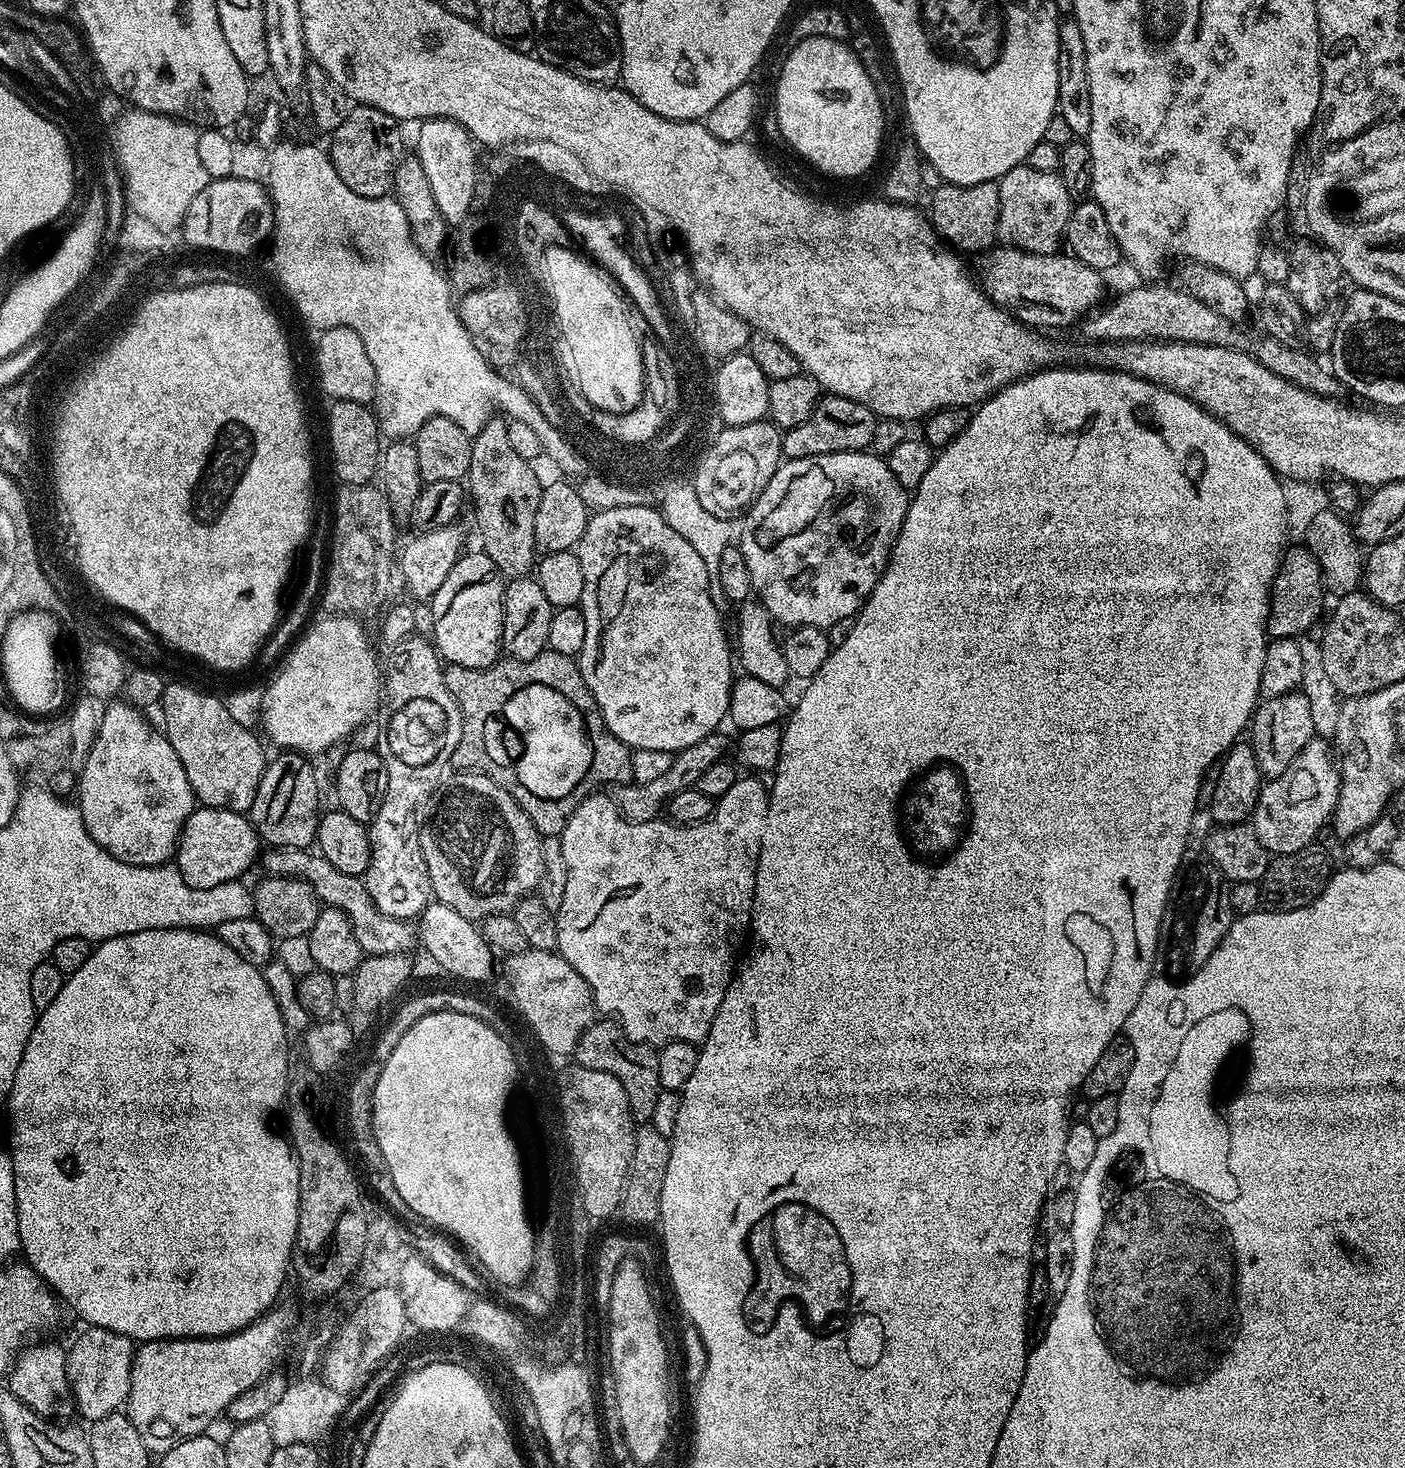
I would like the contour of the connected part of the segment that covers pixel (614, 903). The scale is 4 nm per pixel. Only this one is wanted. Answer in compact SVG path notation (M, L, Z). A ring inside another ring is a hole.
M752 774L741 775L735 782L734 786L730 786L730 790L726 790L726 794L722 794L716 800L716 811L712 813L712 817L703 820L701 824L673 824L667 818L657 818L650 822L642 822L641 824L631 824L623 814L620 813L616 806L615 800L611 795L596 796L600 794L590 794L578 806L578 810L574 810L574 814L570 818L570 822L566 822L566 830L560 835L560 845L562 846L562 858L566 862L566 890L562 894L562 902L558 905L556 912L556 925L558 926L558 942L556 943L556 951L562 958L566 958L566 962L570 962L570 966L574 970L578 970L578 974L582 974L582 978L586 978L586 982L592 988L592 996L596 999L596 1007L605 1017L611 1018L624 1029L625 1034L634 1042L639 1044L650 1044L653 1046L663 1046L669 1044L671 1040L681 1040L687 1044L699 1045L710 1034L710 1026L714 1022L714 1014L718 1014L718 1006L722 1006L722 998L726 994L726 990L730 986L734 975L734 969L737 967L736 951L740 948L740 943L745 943L746 937L750 932L752 922L752 903L754 902L754 890L756 889L756 867L758 866L758 858L760 857L760 847L762 846L762 834L766 830L766 818L768 817L768 793L769 789L760 780Z

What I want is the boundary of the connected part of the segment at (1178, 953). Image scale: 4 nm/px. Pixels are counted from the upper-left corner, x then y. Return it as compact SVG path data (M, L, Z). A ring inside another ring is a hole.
M1207 858L1190 860L1181 863L1176 880L1172 883L1172 893L1168 895L1168 905L1160 927L1160 945L1156 947L1156 962L1159 971L1168 978L1187 978L1197 972L1206 962L1206 958L1210 958L1210 954L1214 954L1214 950L1230 930L1234 919L1234 913L1230 906L1230 894L1228 893L1229 885L1223 874Z

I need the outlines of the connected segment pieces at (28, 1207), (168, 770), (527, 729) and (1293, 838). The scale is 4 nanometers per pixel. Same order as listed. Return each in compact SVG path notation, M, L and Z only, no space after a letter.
M159 928L158 930L138 930L134 934L115 936L109 940L99 941L93 947L90 958L78 966L65 979L58 998L50 1002L39 1013L34 1030L26 1042L22 1062L18 1062L18 1074L14 1074L12 1093L8 1095L6 1111L12 1119L12 1148L10 1159L14 1174L14 1194L16 1195L16 1213L18 1214L18 1234L20 1235L20 1252L23 1259L44 1279L44 1283L65 1305L69 1304L93 1328L114 1330L123 1336L129 1336L134 1342L146 1340L186 1340L189 1338L211 1338L229 1336L231 1332L240 1332L247 1324L253 1324L259 1316L264 1315L277 1303L280 1291L284 1288L284 1271L289 1271L292 1262L292 1250L296 1246L298 1214L300 1213L300 1171L296 1165L294 1149L287 1139L284 1140L272 1129L272 1111L285 1103L289 1095L288 1088L288 1044L290 1037L283 1026L282 1014L278 1002L268 985L263 971L257 965L246 962L226 942L222 942L211 931L195 928Z
M112 702L104 709L104 716L100 720L100 728L96 732L94 742L83 757L84 769L78 772L78 807L82 814L82 822L94 842L98 842L100 848L105 848L114 858L118 858L127 864L141 864L147 868L154 864L167 864L175 857L176 845L180 843L180 832L189 814L194 810L194 797L192 787L186 778L186 770L182 770L182 762L178 762L178 754L174 754L174 746L170 746L167 736L159 727L156 728L147 720L145 713L127 702Z
M527 684L505 702L502 720L518 732L524 742L514 767L516 781L526 786L530 794L557 800L566 798L574 786L584 782L592 765L592 743L580 710L562 692L550 686Z
M1314 738L1299 752L1298 758L1287 767L1282 775L1269 779L1260 789L1259 800L1250 818L1252 829L1271 855L1296 854L1307 849L1335 812L1340 793L1340 769L1331 743L1324 738Z

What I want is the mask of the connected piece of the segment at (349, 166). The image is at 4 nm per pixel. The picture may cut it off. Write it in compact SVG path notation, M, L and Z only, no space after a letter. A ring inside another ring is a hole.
M356 104L343 117L337 128L331 129L332 145L326 151L332 161L338 178L354 194L362 194L366 198L377 200L379 196L388 196L392 187L392 175L401 163L400 132L392 117L382 110L372 108L369 104Z

